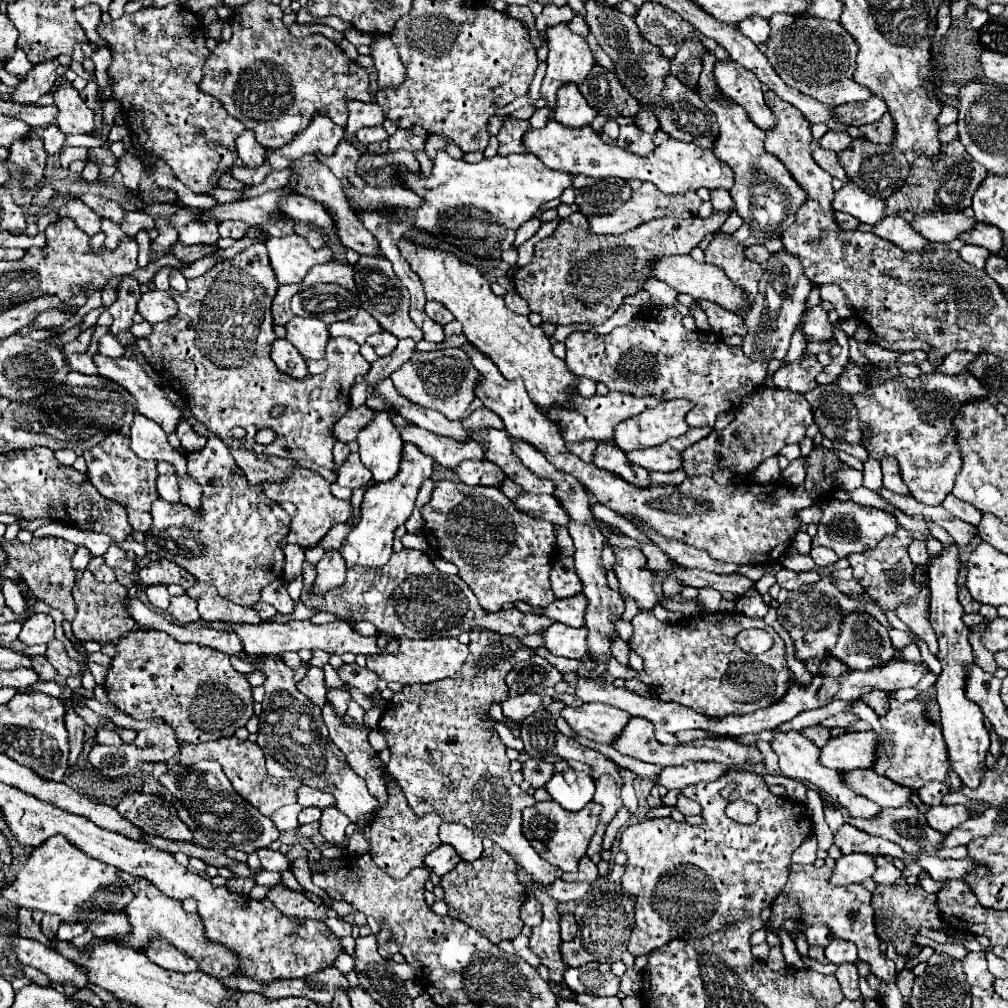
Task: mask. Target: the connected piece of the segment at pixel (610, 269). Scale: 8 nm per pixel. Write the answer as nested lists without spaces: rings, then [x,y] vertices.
[[[714,211],[706,219],[664,217],[646,221],[622,235],[592,235],[588,233],[586,217],[574,213],[550,237],[534,245],[532,261],[514,271],[514,289],[548,323],[570,325],[592,321],[600,325],[612,317],[626,295],[634,295],[648,281],[648,261],[664,255],[688,255],[706,233],[720,231],[728,215]]]

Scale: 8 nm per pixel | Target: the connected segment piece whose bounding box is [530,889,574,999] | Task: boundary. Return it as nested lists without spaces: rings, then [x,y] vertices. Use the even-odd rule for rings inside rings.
[[[534,889],[536,899],[542,903],[542,911],[544,911],[544,921],[542,925],[532,929],[530,935],[530,949],[540,957],[542,965],[546,965],[550,969],[550,989],[552,993],[558,993],[558,997],[572,997],[574,993],[568,989],[568,985],[564,985],[564,971],[568,969],[562,963],[560,957],[560,913],[558,913],[558,901],[554,901],[550,895],[546,895],[540,889]]]

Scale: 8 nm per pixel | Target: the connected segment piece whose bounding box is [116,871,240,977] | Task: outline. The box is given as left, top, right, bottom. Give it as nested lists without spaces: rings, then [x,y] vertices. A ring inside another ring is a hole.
[[[120,871],[120,877],[136,893],[136,897],[124,909],[130,923],[132,923],[132,927],[134,927],[134,931],[128,937],[116,939],[118,945],[126,945],[126,947],[132,947],[136,951],[142,951],[144,945],[148,945],[148,937],[154,931],[158,931],[174,947],[178,947],[180,951],[186,951],[198,963],[198,969],[202,973],[206,973],[210,977],[228,977],[228,975],[238,975],[240,973],[240,961],[238,961],[236,953],[232,953],[232,949],[228,949],[220,943],[214,945],[212,941],[208,941],[206,935],[204,935],[204,925],[202,925],[202,921],[196,913],[186,913],[178,899],[172,899],[172,897],[160,893],[160,889],[156,889],[150,881],[132,877],[124,871]]]

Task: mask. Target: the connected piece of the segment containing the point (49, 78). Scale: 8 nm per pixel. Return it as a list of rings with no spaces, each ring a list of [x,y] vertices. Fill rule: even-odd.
[[[58,59],[44,61],[40,65],[34,65],[26,79],[18,83],[14,93],[10,95],[14,103],[36,103],[40,95],[48,93],[56,81],[56,69],[58,69]]]

